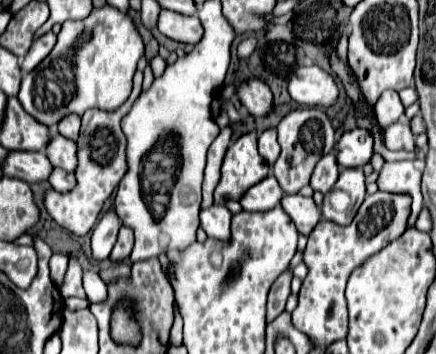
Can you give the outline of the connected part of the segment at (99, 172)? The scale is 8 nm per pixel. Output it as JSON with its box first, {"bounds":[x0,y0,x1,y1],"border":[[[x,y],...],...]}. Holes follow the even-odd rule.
{"bounds":[43,73,143,237],"border":[[[135,73],[133,91],[131,91],[129,99],[115,111],[89,109],[89,111],[85,111],[81,121],[79,121],[79,115],[67,115],[65,119],[61,119],[61,123],[57,123],[57,131],[61,135],[77,141],[77,169],[75,169],[77,183],[67,193],[47,189],[43,193],[43,205],[45,205],[47,213],[73,235],[81,237],[93,229],[105,201],[111,197],[111,193],[117,189],[119,181],[125,175],[125,135],[121,131],[120,123],[121,119],[127,115],[127,111],[131,109],[137,95],[141,93],[141,83],[143,83],[143,73]],[[79,123],[81,123],[81,131],[79,131]]]}

